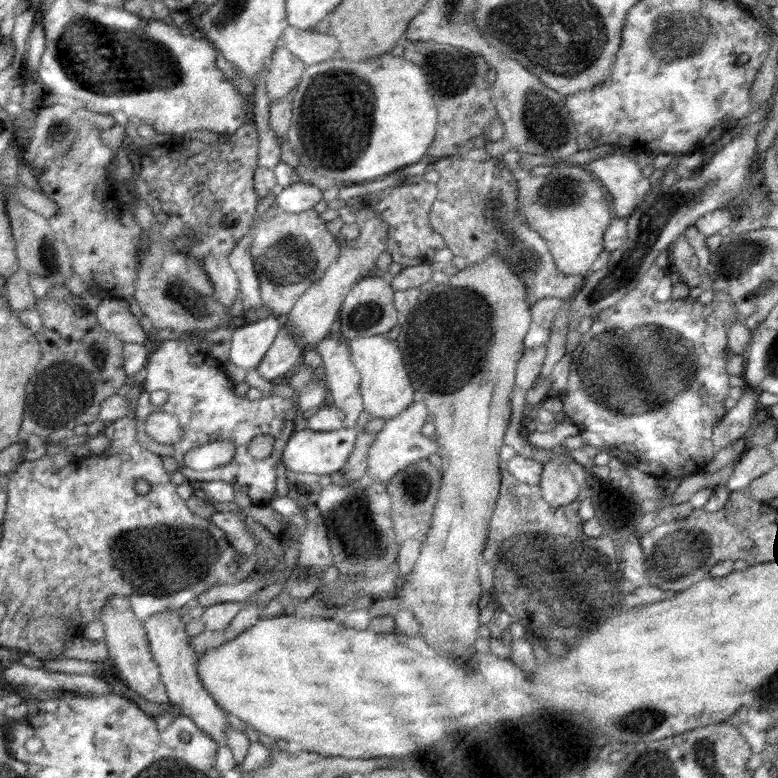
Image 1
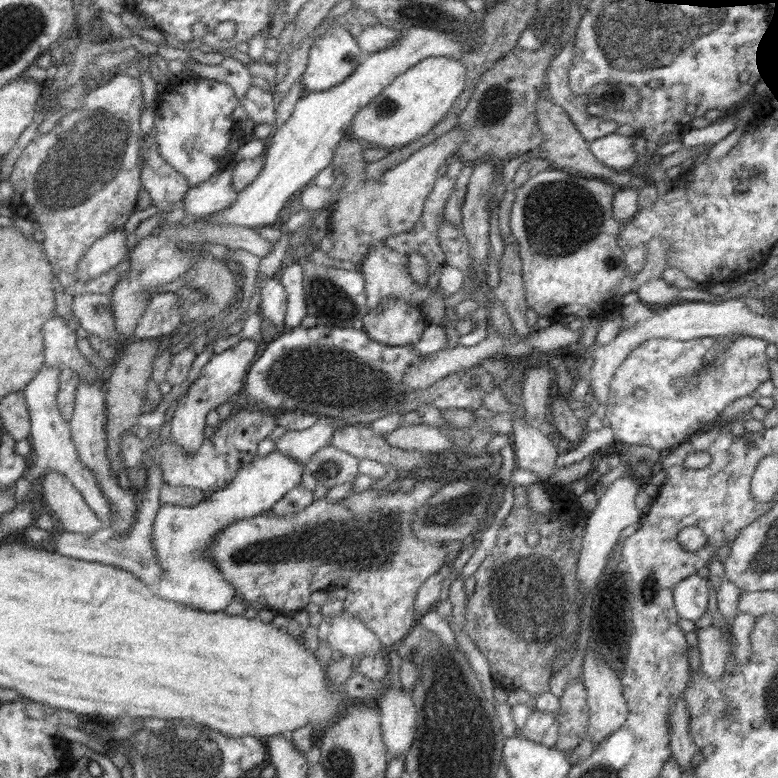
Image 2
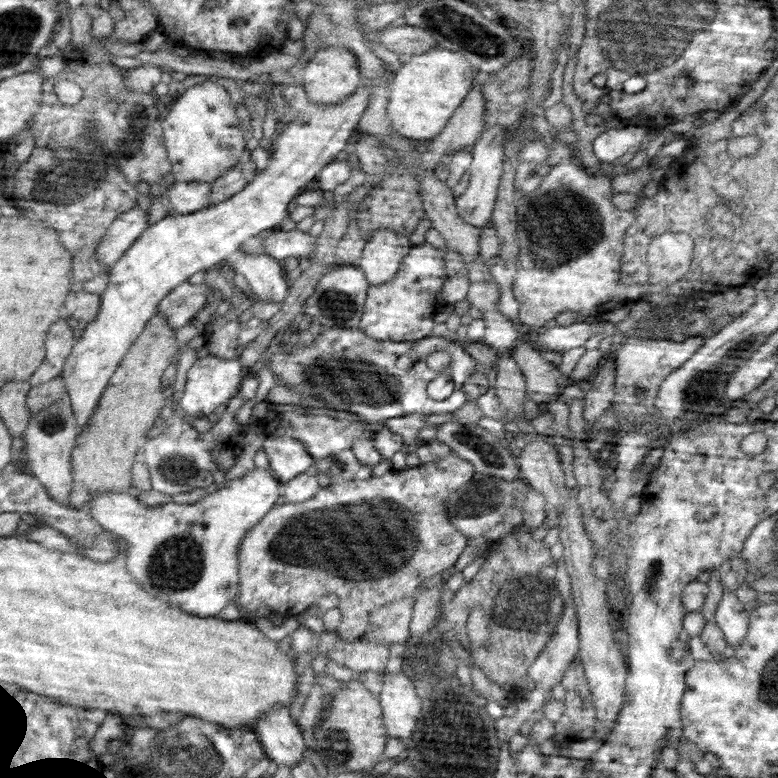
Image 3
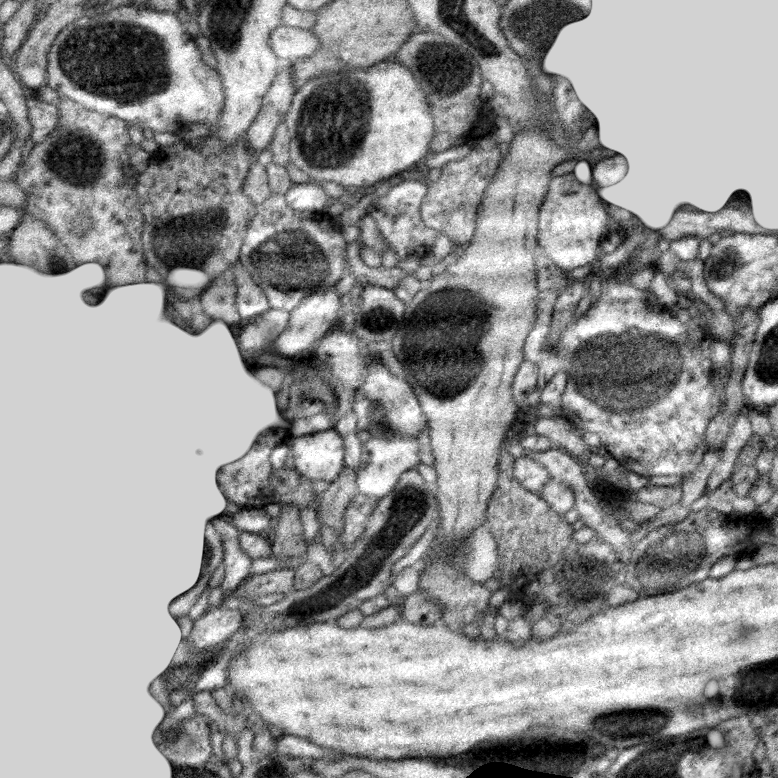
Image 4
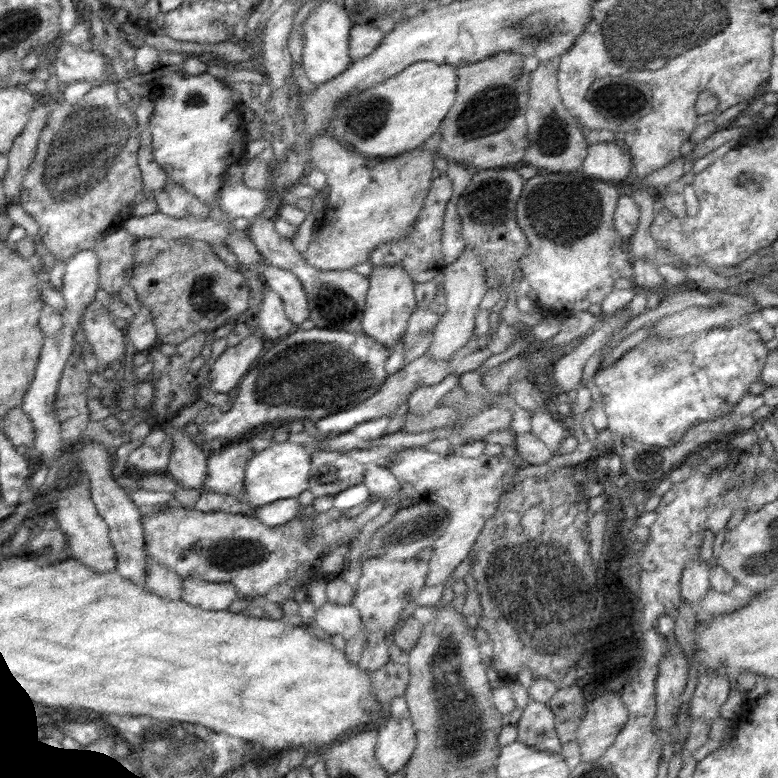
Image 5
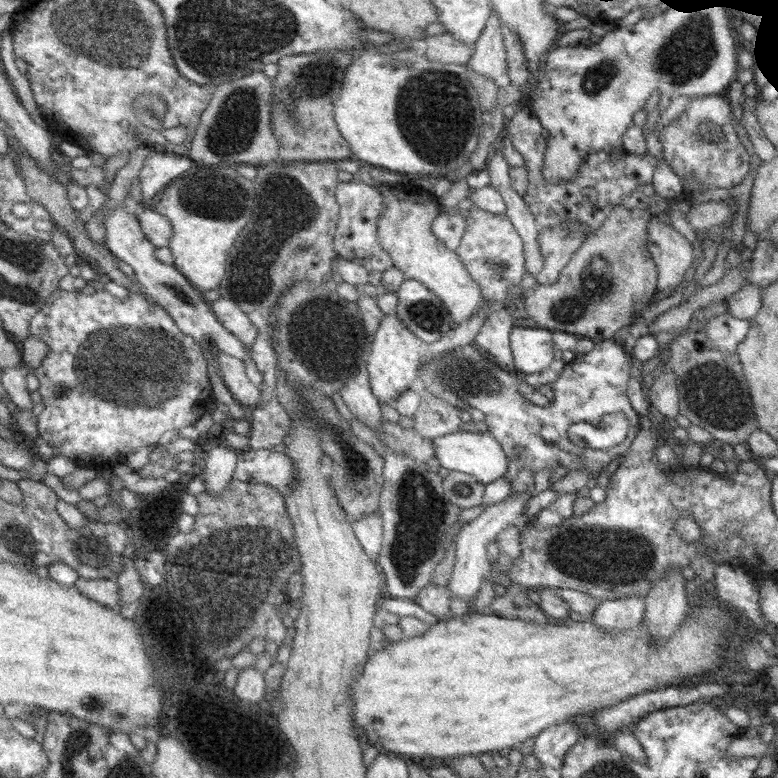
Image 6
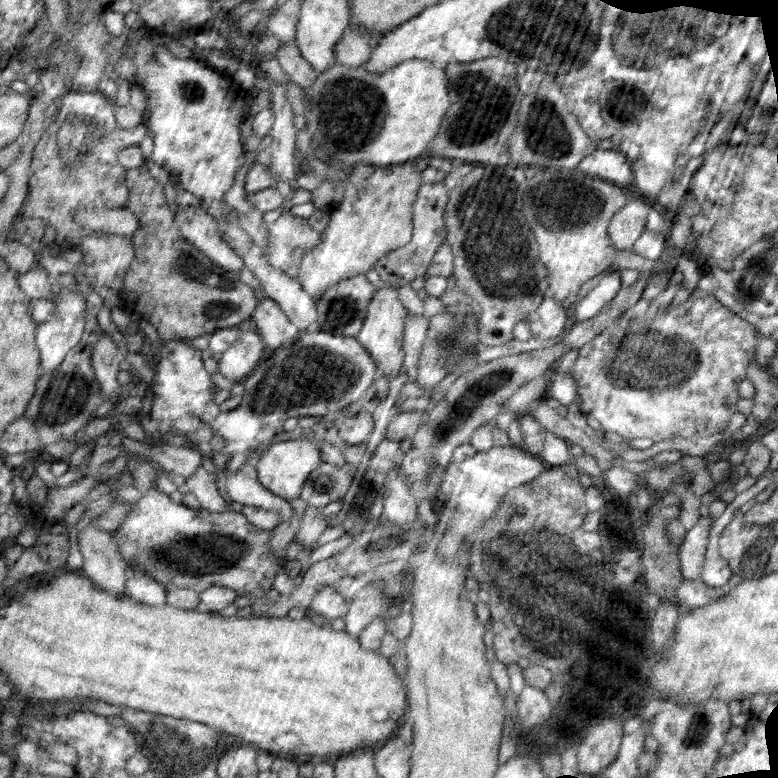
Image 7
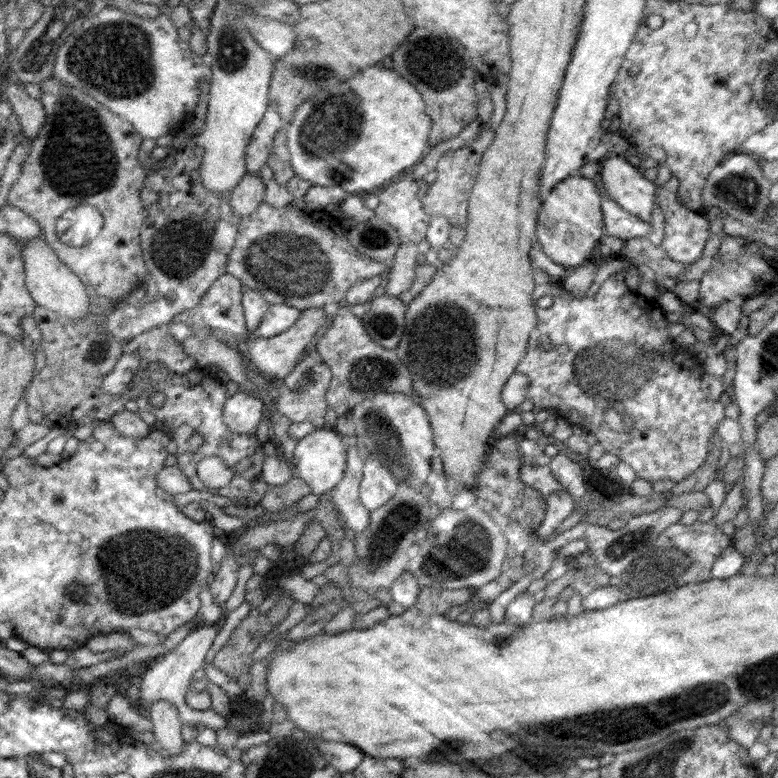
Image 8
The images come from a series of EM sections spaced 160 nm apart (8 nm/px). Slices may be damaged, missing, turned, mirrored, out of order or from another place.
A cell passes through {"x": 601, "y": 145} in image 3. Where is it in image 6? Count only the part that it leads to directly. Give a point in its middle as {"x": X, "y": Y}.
{"x": 159, "y": 170}

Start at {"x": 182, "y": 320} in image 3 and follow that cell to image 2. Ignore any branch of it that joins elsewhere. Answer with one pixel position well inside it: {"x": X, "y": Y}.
{"x": 162, "y": 315}

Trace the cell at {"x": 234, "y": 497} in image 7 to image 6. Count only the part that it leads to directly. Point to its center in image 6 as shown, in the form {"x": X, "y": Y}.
{"x": 470, "y": 567}

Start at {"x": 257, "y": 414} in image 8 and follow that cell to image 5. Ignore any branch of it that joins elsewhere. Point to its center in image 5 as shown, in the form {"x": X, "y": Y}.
{"x": 271, "y": 317}

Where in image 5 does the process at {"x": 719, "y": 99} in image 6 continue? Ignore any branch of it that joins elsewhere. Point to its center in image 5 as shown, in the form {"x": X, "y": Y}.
{"x": 84, "y": 175}

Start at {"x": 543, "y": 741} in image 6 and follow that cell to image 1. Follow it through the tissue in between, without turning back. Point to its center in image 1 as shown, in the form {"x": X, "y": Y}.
{"x": 167, "y": 637}

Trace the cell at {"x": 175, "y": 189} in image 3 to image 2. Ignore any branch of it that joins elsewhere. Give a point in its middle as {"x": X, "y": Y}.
{"x": 215, "y": 194}

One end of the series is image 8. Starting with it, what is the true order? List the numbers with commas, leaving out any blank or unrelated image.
8, 4, 1, 6, 7, 5, 2, 3

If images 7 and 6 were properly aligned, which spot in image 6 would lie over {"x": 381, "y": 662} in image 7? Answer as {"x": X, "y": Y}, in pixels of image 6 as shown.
{"x": 396, "y": 662}

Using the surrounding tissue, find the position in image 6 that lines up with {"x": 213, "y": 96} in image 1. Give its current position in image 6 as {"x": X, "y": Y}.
{"x": 564, "y": 96}

